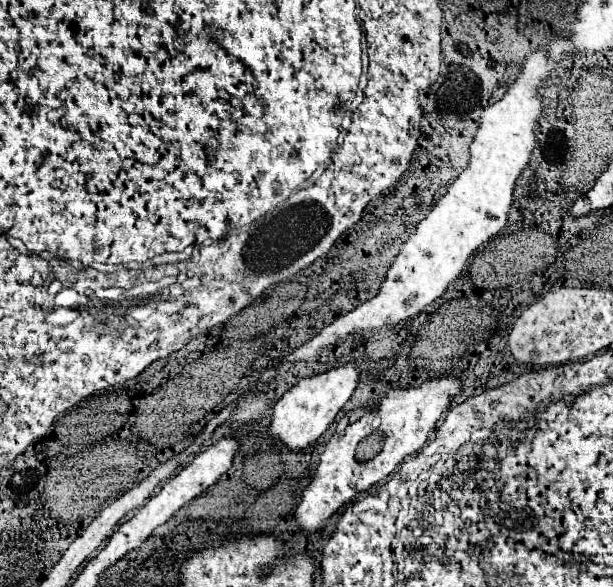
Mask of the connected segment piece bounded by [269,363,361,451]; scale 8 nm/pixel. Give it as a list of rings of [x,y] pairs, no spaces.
[[[347,363],[335,369],[329,369],[325,373],[301,379],[295,387],[291,387],[273,407],[273,419],[269,425],[269,433],[275,441],[281,441],[285,447],[293,449],[305,449],[307,445],[315,443],[335,421],[337,413],[343,409],[343,405],[353,395],[357,383],[359,383],[359,367],[355,363]]]

